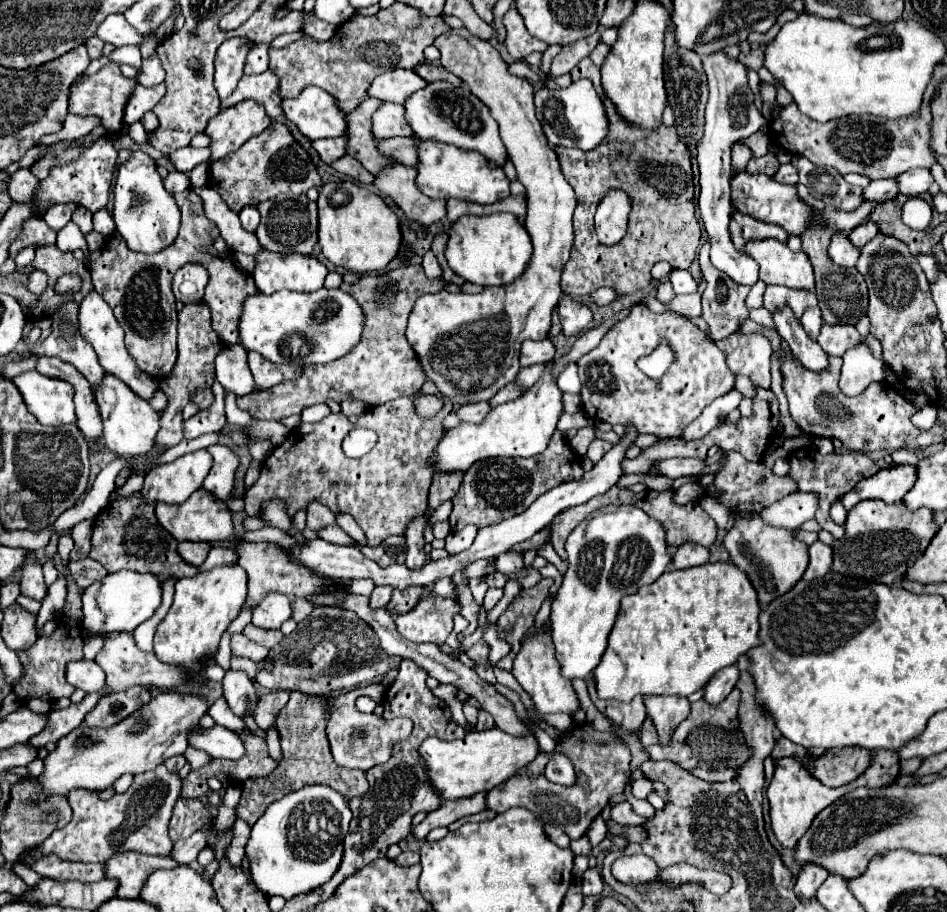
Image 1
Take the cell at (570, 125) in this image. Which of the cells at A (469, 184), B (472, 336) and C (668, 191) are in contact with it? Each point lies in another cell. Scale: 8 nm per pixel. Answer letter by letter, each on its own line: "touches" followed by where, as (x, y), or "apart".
A: apart
B: touches (539, 120)
C: touches (605, 113)

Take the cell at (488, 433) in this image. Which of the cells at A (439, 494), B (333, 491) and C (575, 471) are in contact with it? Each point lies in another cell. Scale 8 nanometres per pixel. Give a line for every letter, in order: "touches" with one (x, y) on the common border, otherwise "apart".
A: touches (450, 471)
B: touches (435, 452)
C: touches (512, 456)

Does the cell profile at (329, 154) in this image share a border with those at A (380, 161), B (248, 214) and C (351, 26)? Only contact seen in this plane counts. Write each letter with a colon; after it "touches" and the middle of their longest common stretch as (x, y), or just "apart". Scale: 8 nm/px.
A: touches (347, 143)
B: apart
C: apart

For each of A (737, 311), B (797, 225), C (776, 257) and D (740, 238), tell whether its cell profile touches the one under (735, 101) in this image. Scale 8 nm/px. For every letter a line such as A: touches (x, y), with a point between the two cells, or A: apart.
A: touches (721, 270)
B: touches (730, 194)
C: touches (756, 262)
D: touches (730, 236)

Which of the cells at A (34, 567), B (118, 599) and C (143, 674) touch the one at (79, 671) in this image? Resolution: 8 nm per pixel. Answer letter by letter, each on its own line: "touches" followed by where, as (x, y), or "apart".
A: apart
B: apart
C: touches (103, 671)

